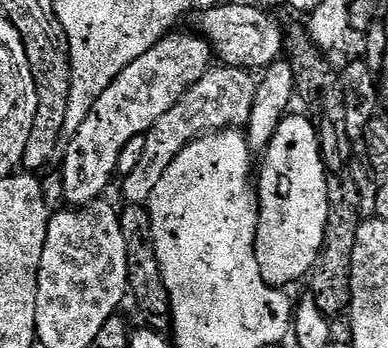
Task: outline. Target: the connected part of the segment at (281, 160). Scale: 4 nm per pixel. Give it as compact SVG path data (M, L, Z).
M287 115L283 117L282 122L278 124L276 135L270 140L270 146L264 150L262 161L262 174L256 177L256 196L258 199L258 230L254 240L254 250L256 251L256 263L260 263L260 275L264 275L264 283L275 287L287 287L293 281L298 281L307 276L313 270L316 259L322 250L324 243L324 231L328 223L328 183L326 182L326 168L322 162L322 148L318 142L318 130L314 128L314 122L309 116L293 117Z

